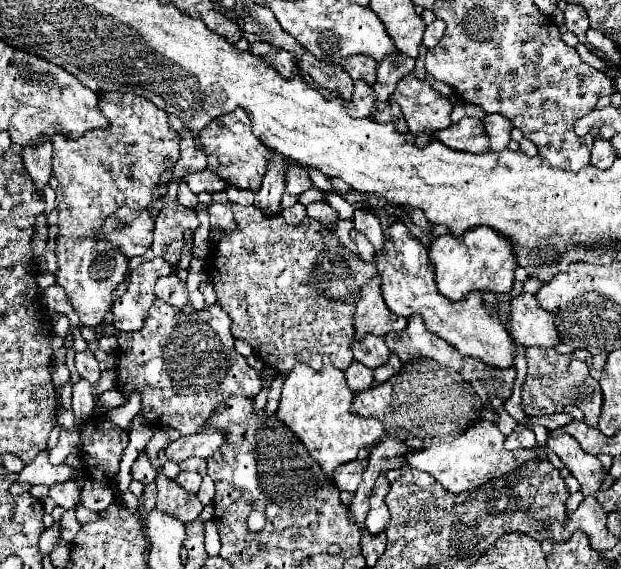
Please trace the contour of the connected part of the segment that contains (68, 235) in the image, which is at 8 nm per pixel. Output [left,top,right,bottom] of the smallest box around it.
[53,93,179,327]

